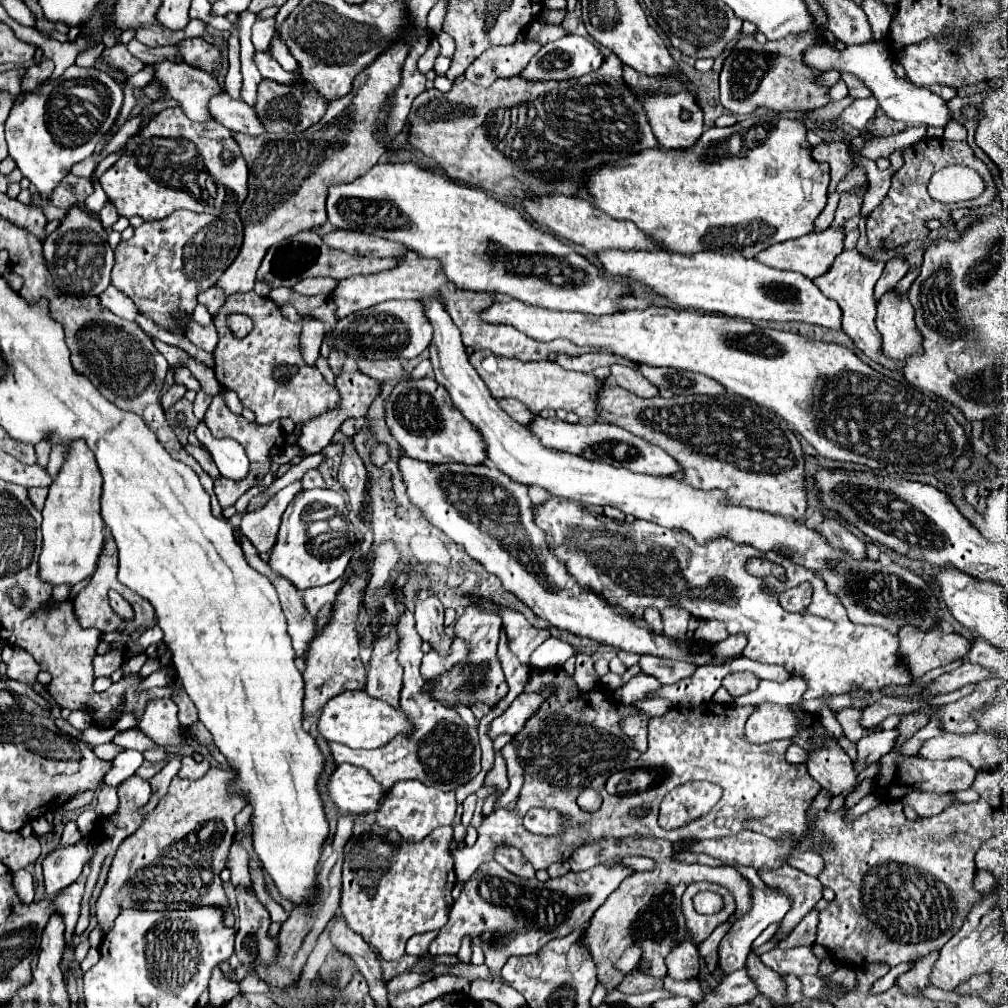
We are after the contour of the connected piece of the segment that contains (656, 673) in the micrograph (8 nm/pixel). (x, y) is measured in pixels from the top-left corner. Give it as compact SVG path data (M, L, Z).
M640 656L640 666L644 674L658 678L660 684L674 684L682 678L692 676L692 672L696 670L696 666L688 662L672 662L656 656Z

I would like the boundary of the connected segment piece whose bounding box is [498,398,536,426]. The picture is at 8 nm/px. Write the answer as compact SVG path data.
M498 400L498 406L506 412L506 414L510 414L516 422L520 422L520 424L530 424L536 416L522 404L522 402L518 402L518 400Z

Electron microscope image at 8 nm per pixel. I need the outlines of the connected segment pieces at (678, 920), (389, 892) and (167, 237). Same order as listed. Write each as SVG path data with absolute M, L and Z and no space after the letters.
M602 838L598 842L584 842L584 846L580 846L570 856L570 866L574 872L580 872L580 870L586 870L588 866L602 864L608 858L624 858L624 856L632 856L632 854L642 854L642 856L652 858L656 862L654 870L636 872L636 874L628 876L624 880L622 888L618 888L610 896L610 900L596 910L592 924L584 936L584 944L598 964L598 980L608 984L608 992L612 988L616 988L624 978L624 974L614 970L614 962L630 944L638 944L644 950L642 958L648 958L652 962L652 968L650 968L652 976L662 978L666 974L666 964L664 964L666 954L680 940L688 938L688 930L684 926L684 918L680 912L680 898L688 884L696 882L696 880L708 880L708 882L722 884L728 890L734 890L732 894L736 898L736 918L740 918L744 914L744 910L750 908L752 884L742 874L738 874L730 866L710 868L710 866L702 866L702 864L678 862L678 860L674 860L676 850L672 848L672 842L662 840L662 838Z
M372 820L354 822L352 836L344 846L344 866L342 866L342 900L340 910L346 924L356 930L380 956L382 960L398 960L404 956L404 948L410 936L426 930L438 930L448 922L452 906L452 888L456 876L452 870L452 854L448 844L452 840L452 826L440 826L430 832L422 842L406 842L396 830L380 828Z
M176 210L164 220L144 222L142 226L136 228L130 240L122 240L116 246L112 286L116 286L122 294L126 294L144 316L152 318L154 322L162 324L166 330L172 330L174 334L182 334L182 330L174 326L174 318L190 316L194 312L196 294L218 282L224 270L238 256L240 246L242 246L242 220L238 218L238 214L212 216L212 214L198 214L190 210Z

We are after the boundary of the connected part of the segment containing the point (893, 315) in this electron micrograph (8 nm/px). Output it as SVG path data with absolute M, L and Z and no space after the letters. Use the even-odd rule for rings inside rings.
M888 290L878 302L876 326L882 334L882 352L892 360L906 360L910 354L922 352L922 336L916 332L914 310L906 296Z

